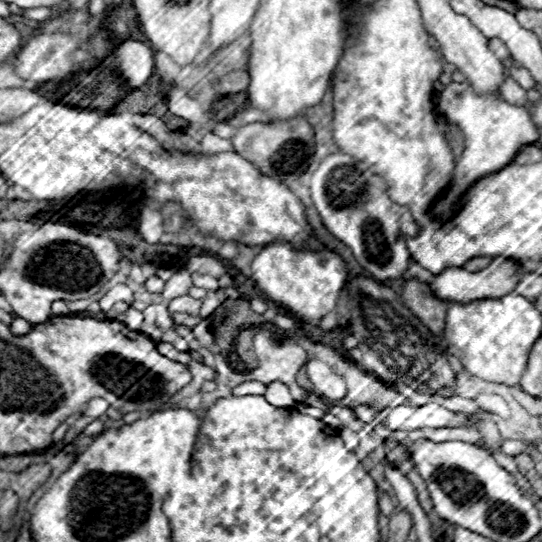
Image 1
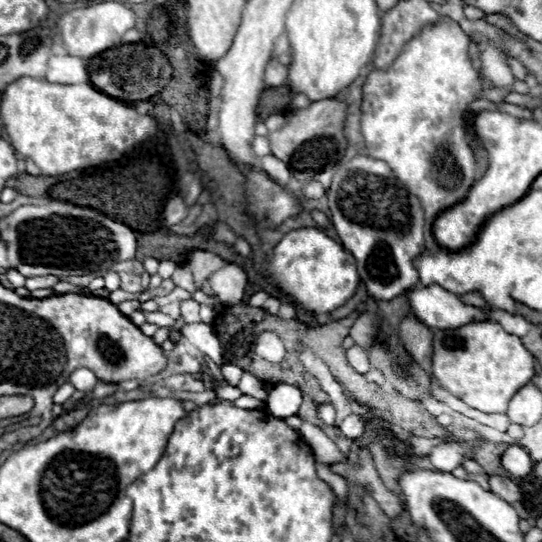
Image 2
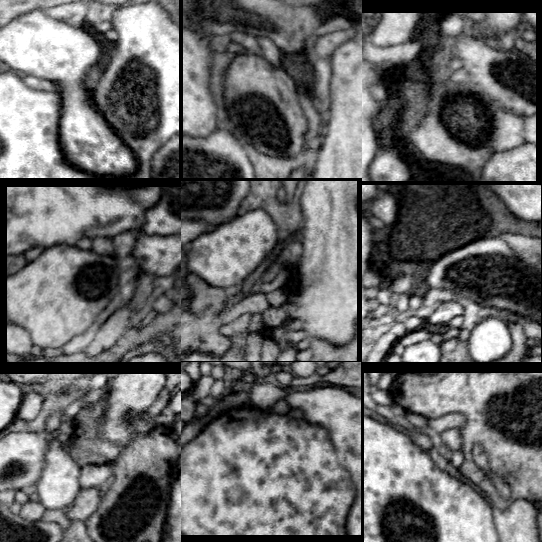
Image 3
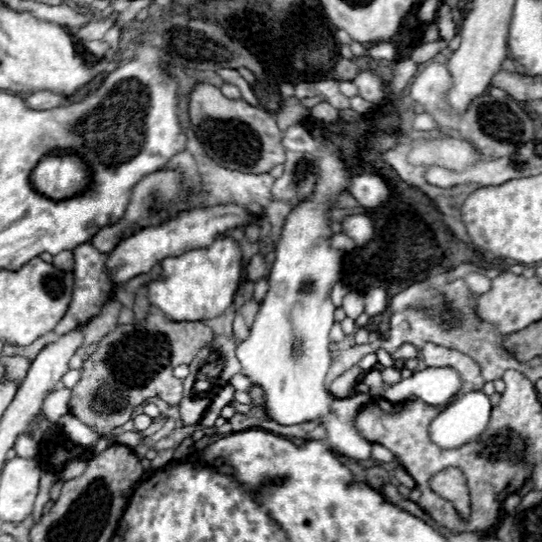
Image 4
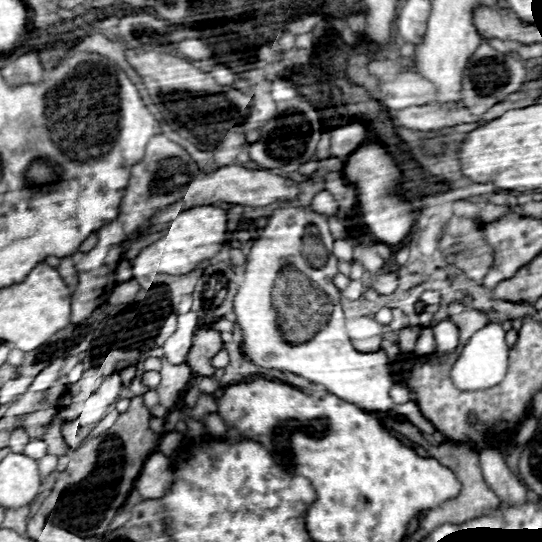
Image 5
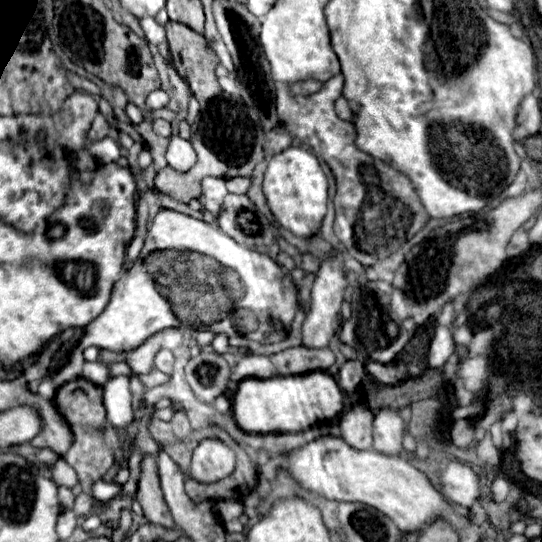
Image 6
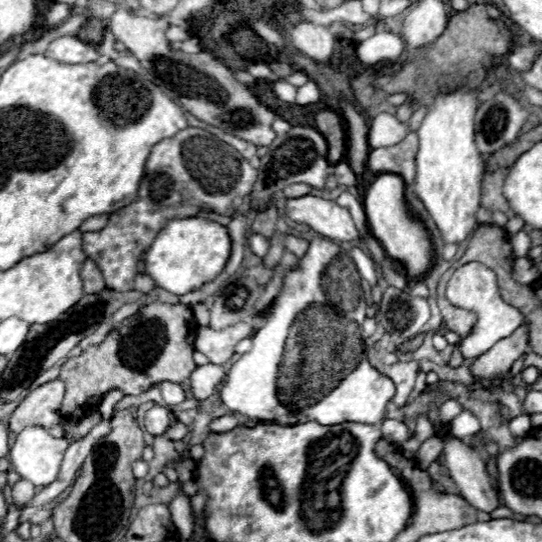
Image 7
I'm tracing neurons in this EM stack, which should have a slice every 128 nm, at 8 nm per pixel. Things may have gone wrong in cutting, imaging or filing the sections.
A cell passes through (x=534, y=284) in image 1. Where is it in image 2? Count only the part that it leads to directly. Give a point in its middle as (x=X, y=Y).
(x=517, y=327)

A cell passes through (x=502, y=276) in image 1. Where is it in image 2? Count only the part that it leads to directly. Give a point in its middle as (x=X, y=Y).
(x=434, y=306)

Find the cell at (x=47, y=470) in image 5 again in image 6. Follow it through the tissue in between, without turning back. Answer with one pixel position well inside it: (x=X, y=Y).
(x=154, y=34)

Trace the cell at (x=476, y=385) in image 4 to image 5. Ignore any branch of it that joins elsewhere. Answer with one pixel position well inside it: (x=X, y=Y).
(x=504, y=406)

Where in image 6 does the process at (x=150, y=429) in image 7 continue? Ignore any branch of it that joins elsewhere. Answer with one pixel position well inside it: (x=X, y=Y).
(x=163, y=128)

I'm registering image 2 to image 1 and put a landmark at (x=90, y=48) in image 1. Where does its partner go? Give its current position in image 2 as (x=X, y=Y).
(x=123, y=29)

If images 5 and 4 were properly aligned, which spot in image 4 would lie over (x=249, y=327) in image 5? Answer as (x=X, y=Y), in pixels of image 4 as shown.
(x=245, y=387)

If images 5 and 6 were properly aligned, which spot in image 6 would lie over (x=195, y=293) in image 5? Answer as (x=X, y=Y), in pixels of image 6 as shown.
(x=234, y=197)

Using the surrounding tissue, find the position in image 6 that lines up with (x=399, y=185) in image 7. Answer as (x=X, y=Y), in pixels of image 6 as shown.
(x=332, y=413)

